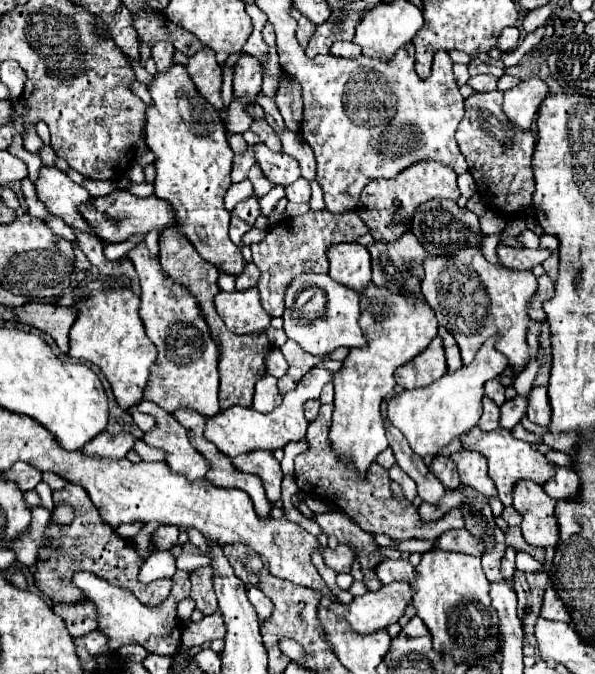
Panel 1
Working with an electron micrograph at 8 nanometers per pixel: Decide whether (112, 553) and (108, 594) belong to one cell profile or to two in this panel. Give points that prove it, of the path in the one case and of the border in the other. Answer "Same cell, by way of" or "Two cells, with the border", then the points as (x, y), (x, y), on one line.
Two cells, with the border (83, 571), (94, 573), (95, 575), (97, 575), (97, 577), (108, 580), (109, 583), (115, 584), (120, 588), (129, 590), (136, 597)

